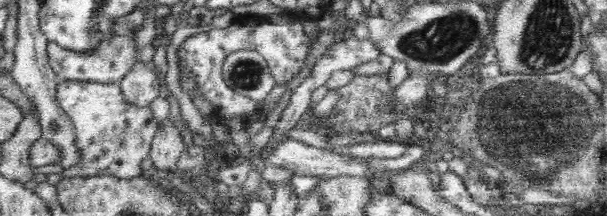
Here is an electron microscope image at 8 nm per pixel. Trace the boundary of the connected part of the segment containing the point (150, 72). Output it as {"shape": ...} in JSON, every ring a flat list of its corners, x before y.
{"shape":[[142,60,137,62,131,71,123,76,120,86,127,101,139,105,149,105,161,93,161,79,155,63]]}

